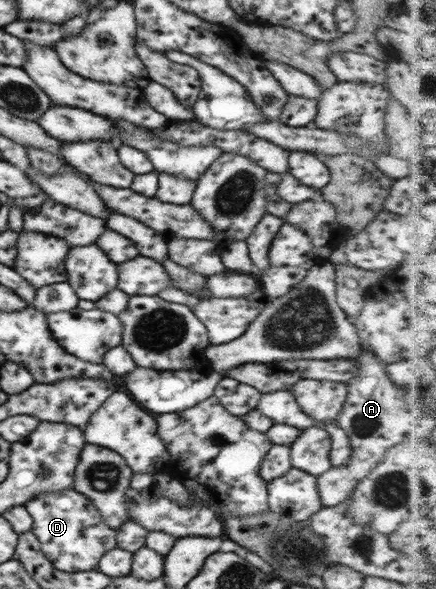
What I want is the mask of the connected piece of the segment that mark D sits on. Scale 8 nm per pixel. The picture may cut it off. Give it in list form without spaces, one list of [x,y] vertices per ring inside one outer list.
[[[75,489],[37,494],[24,508],[33,517],[32,531],[40,542],[41,550],[57,570],[95,571],[101,556],[117,548],[117,529],[109,527],[89,497]]]

